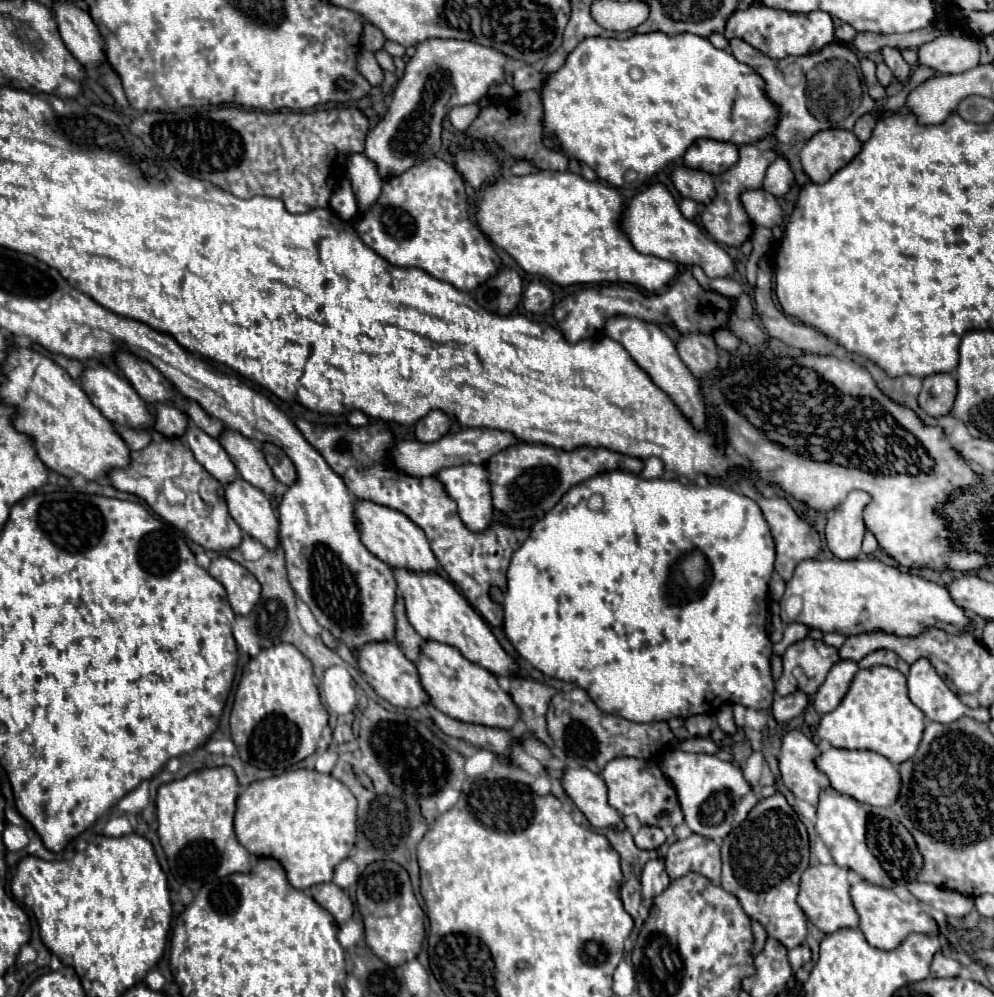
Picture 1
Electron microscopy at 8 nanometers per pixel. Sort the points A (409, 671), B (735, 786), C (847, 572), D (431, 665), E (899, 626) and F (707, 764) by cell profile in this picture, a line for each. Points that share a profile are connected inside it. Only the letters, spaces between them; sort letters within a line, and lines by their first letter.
A
B F
C E
D

